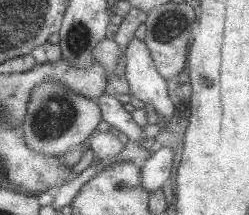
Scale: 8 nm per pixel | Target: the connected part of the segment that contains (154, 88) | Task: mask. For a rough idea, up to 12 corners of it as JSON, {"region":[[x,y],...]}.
{"region":[[134,36],[123,51],[130,95],[174,122],[169,85],[146,42]]}

